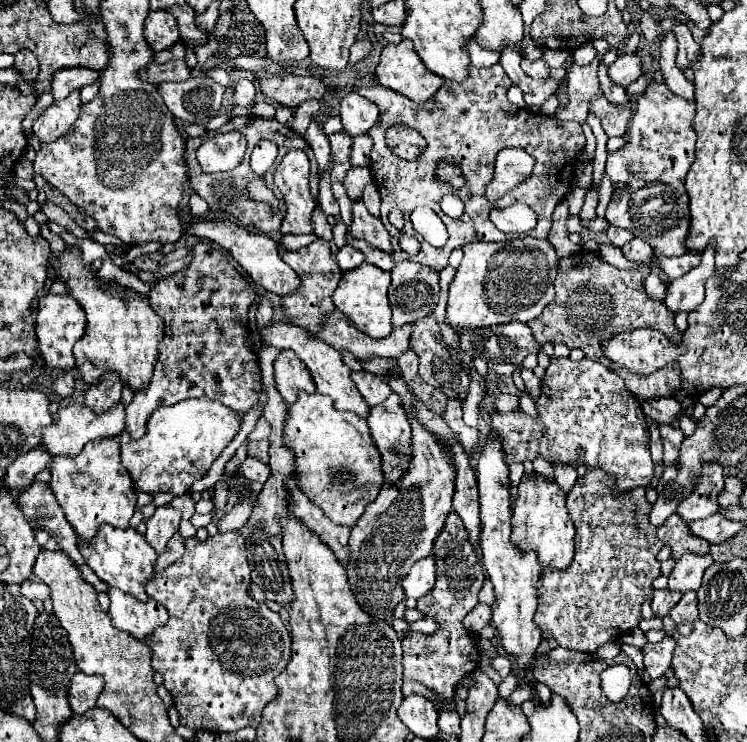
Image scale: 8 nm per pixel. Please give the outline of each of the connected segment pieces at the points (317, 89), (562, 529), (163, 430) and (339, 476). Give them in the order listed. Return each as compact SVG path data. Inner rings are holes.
M285 73L281 77L257 77L259 89L267 99L297 109L305 99L321 99L325 93L323 81L315 77L297 77Z
M533 475L529 479L521 479L519 485L519 497L515 501L515 511L513 511L513 533L511 533L511 543L519 547L521 551L535 551L537 559L543 569L549 571L565 571L571 561L573 561L573 537L575 537L575 527L571 517L567 515L565 507L565 493L557 483L545 481L541 475Z
M185 399L185 403L177 403L173 407L161 407L161 411L155 411L149 417L149 427L141 441L129 439L129 435L121 433L121 463L129 471L137 489L147 491L147 493L163 491L163 493L173 493L173 495L185 495L187 489L195 481L207 475L211 463L221 455L221 451L239 433L239 427L241 427L241 415L225 407L223 403L213 401L213 399Z
M299 391L297 401L287 409L289 415L285 419L285 433L283 433L283 445L289 447L295 453L295 483L297 487L309 495L309 501L315 503L325 511L325 515L337 523L351 527L365 511L365 507L375 501L383 487L383 475L379 469L381 457L379 451L373 447L373 439L367 427L367 421L353 413L341 413L335 411L331 405L331 399L319 393L305 393Z

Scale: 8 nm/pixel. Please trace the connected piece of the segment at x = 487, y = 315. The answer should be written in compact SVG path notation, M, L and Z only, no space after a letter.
M535 239L535 249L513 249L511 243L475 241L463 245L463 261L449 287L445 323L459 333L461 329L481 329L511 321L527 323L535 319L555 297L553 281L559 257L545 239Z

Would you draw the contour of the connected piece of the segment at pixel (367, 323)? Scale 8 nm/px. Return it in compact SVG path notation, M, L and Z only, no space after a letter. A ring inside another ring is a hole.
M363 263L361 267L341 275L339 287L333 291L335 309L341 311L357 331L361 331L361 333L365 333L373 339L383 339L393 329L391 327L391 307L389 307L389 301L387 301L389 283L391 283L389 273L377 269L369 263Z

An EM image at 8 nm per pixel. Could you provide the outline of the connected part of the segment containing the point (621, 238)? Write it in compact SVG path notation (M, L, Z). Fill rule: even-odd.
M609 227L607 229L607 237L609 237L613 247L621 249L625 243L629 243L629 239L633 239L633 233L625 231L625 229L619 229L619 227Z

